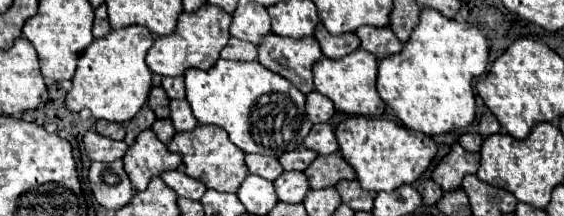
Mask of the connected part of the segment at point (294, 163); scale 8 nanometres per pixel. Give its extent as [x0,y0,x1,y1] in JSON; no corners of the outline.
[280,147,316,171]

